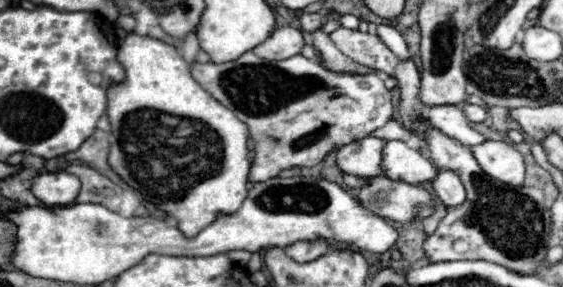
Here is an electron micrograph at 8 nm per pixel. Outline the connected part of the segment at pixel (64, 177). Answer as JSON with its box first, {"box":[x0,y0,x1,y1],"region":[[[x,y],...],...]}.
{"box":[31,170,81,206],"region":[[[61,170],[61,172],[45,172],[33,178],[31,192],[37,200],[47,206],[67,206],[73,204],[81,188],[77,176]]]}

